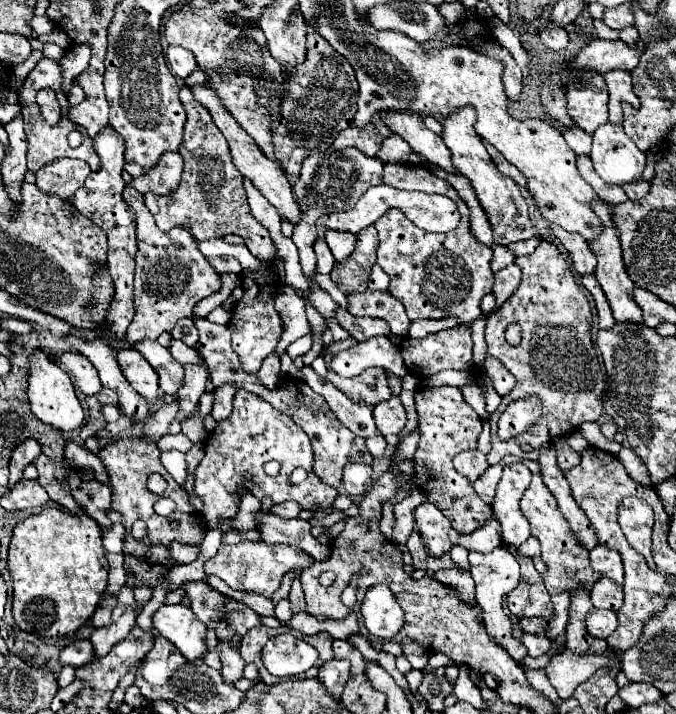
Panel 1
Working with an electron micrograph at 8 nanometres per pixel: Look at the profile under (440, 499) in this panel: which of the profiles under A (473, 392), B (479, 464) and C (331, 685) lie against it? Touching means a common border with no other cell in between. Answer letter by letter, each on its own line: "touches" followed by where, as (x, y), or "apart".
A: touches (470, 405)
B: touches (456, 469)
C: apart

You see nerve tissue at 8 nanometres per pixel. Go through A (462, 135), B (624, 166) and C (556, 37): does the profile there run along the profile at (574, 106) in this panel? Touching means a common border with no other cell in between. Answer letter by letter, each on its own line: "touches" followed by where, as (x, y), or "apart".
A: apart
B: touches (598, 126)
C: apart

